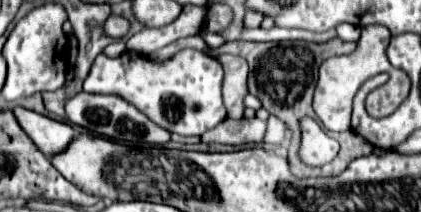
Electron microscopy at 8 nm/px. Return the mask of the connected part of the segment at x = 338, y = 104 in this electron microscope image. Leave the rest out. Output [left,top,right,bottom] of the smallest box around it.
[313,26,391,132]

